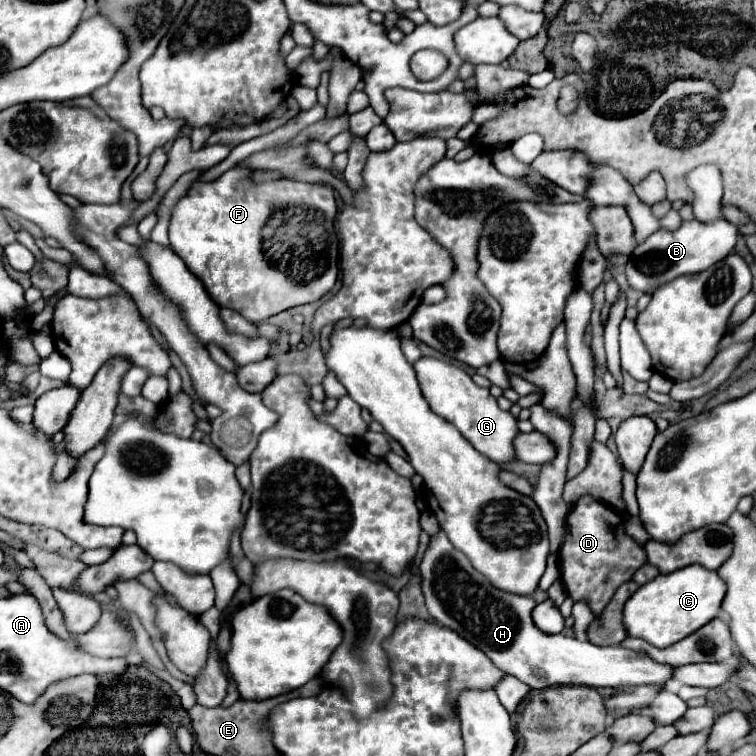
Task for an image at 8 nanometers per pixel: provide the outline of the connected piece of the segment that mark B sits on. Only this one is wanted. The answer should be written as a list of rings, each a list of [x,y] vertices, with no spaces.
[[[693,219],[693,221],[683,221],[683,225],[677,231],[659,229],[651,237],[647,237],[641,245],[637,245],[631,257],[627,259],[627,269],[625,269],[627,281],[633,289],[639,289],[643,293],[653,293],[659,285],[665,285],[665,281],[671,281],[679,275],[701,273],[703,269],[725,259],[733,251],[737,233],[739,229],[727,219],[719,219],[713,223],[701,223]]]

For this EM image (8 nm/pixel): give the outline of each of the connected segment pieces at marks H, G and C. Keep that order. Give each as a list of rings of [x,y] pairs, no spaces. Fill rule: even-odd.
[[[439,531],[437,535],[431,537],[429,547],[421,559],[421,577],[423,577],[423,595],[425,595],[425,603],[427,609],[431,613],[431,617],[435,621],[439,621],[441,625],[457,631],[461,637],[465,637],[467,641],[471,641],[475,647],[479,647],[499,669],[503,669],[509,675],[515,675],[517,679],[521,679],[523,683],[527,683],[531,689],[547,689],[547,687],[555,687],[555,685],[587,685],[587,687],[623,687],[625,683],[629,685],[663,685],[667,679],[671,679],[673,667],[669,665],[661,665],[655,663],[653,659],[649,659],[645,653],[637,653],[631,649],[623,649],[619,645],[611,645],[611,647],[599,647],[593,645],[585,639],[577,639],[577,637],[567,637],[563,633],[543,633],[535,627],[533,619],[531,619],[531,611],[537,605],[533,597],[523,597],[523,595],[515,595],[515,593],[507,593],[501,591],[497,587],[493,587],[473,565],[471,561],[451,545],[451,541],[447,539],[447,535],[443,531]]]
[[[419,357],[413,367],[417,371],[423,397],[437,415],[453,423],[461,435],[487,459],[499,465],[513,461],[513,437],[519,431],[517,421],[509,411],[499,409],[497,399],[491,397],[489,389],[475,385],[464,366],[455,359],[449,362],[437,357]]]
[[[687,565],[669,575],[659,575],[639,587],[639,591],[625,603],[625,629],[629,637],[645,639],[655,647],[669,647],[707,625],[707,621],[713,621],[721,609],[725,591],[727,585],[717,571],[703,569],[701,565]]]

